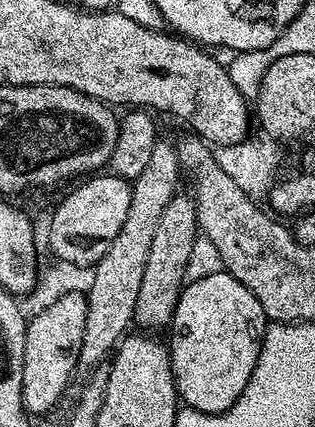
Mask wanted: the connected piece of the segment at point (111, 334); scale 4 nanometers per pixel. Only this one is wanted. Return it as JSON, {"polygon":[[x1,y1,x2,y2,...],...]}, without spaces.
{"polygon":[[158,137,148,165,132,181,132,201,128,205,128,217,124,217,124,227,120,233,116,233,116,241,108,245,108,253,104,253,102,260,92,268,94,276,90,279,90,291,85,292,86,320,84,341,80,341,79,368,94,369,105,364,131,330,136,297,140,297,140,281,144,281,144,265,148,265,148,253,152,250,156,225,160,225,160,217,168,201,179,194,178,179,180,180,178,148,164,137]]}

